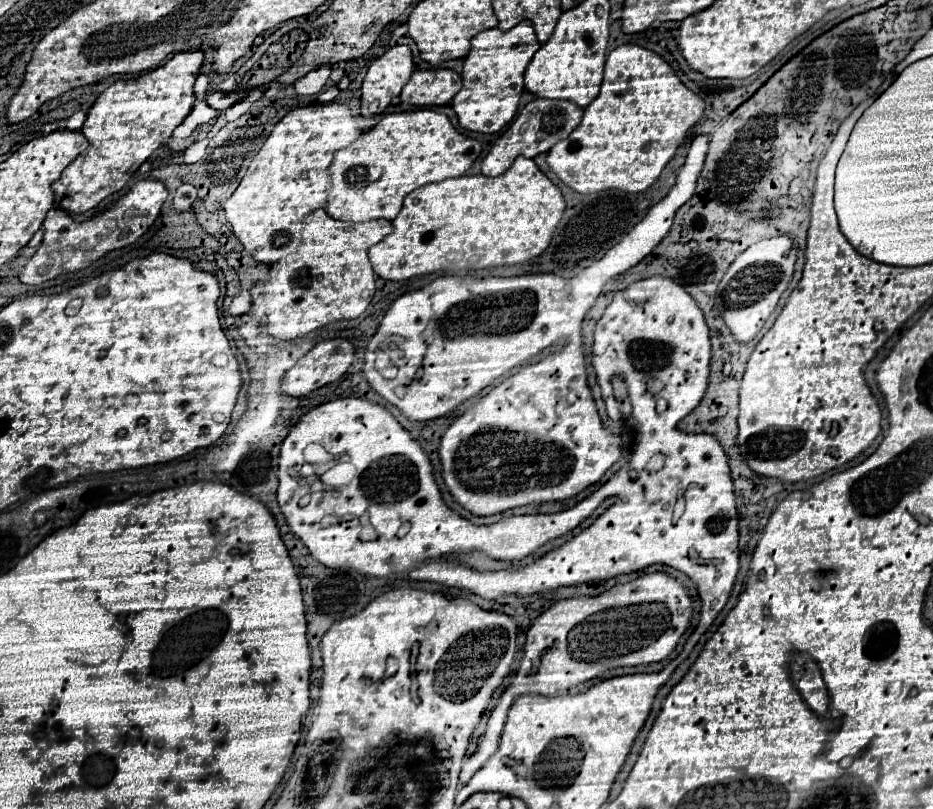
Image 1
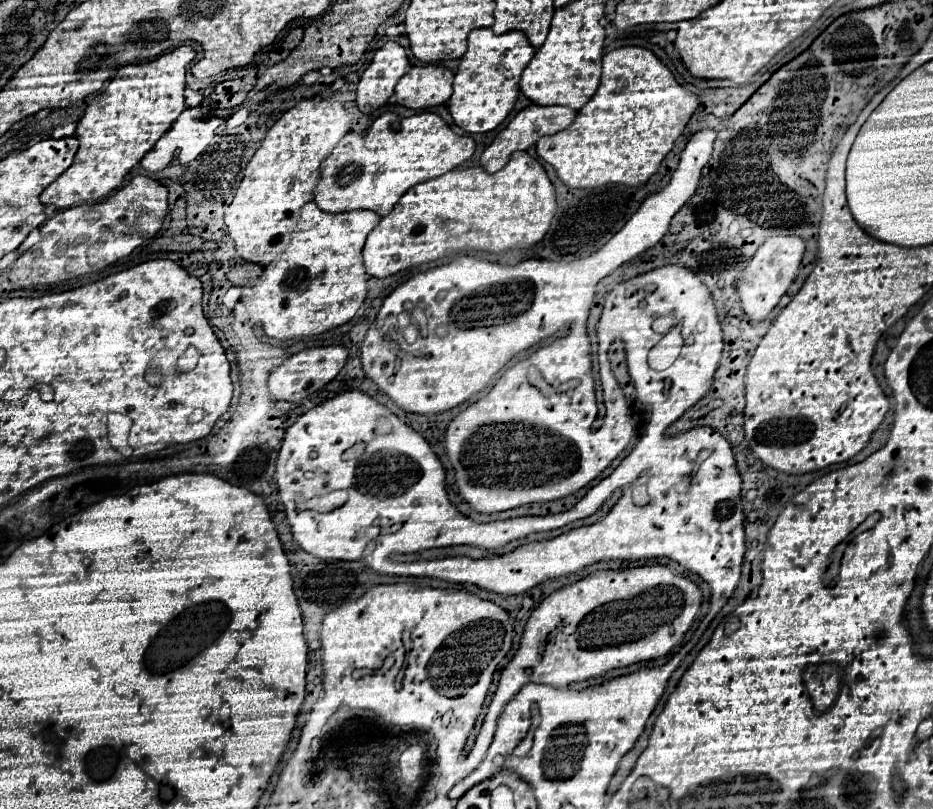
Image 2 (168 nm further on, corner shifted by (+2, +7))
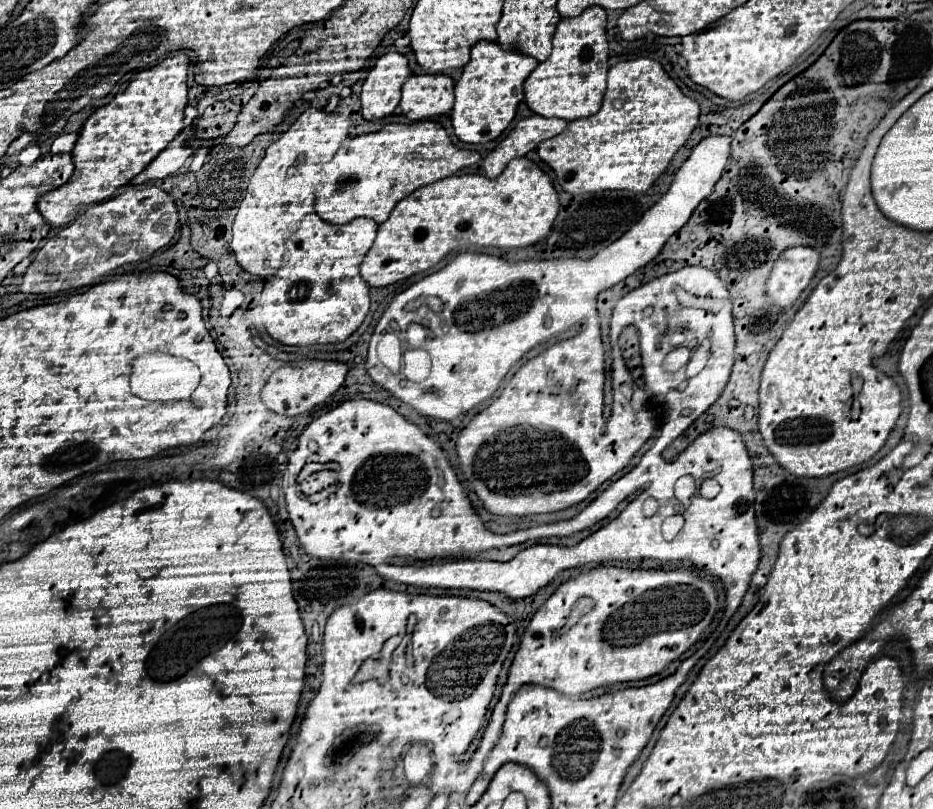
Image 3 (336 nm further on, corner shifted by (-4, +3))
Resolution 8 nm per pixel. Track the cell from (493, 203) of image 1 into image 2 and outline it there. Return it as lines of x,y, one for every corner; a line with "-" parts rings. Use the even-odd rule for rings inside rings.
526,151
512,153
510,161
496,173
488,173
482,167
452,169
436,179
418,183
408,189
394,205
394,209
386,217
382,217
380,223
370,231
362,251
366,273
372,277
390,277
402,269
466,251
500,253
508,249
528,249
546,235
554,213
554,185
550,183
544,167

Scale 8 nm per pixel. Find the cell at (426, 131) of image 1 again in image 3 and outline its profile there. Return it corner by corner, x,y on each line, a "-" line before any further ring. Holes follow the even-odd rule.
418,121
418,123
410,123
410,125
390,123
378,133
368,133
368,135
360,135
360,137
350,139
350,143
340,147
338,153
334,155
334,159
322,167
324,185
320,187
320,191
316,191
314,209
316,209
316,215
320,219
334,223
334,225
344,225
344,223
350,223
352,219
358,219
358,217
374,219
380,225
388,219
388,215
396,207
396,203
400,199
408,197
418,187
424,187
424,185
440,181
444,177
450,177
456,171
470,167
478,161
480,161
478,151
456,149
450,143
450,137
446,135
444,127
436,121

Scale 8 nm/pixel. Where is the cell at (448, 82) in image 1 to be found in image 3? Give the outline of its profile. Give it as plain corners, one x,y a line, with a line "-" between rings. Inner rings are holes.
412,75
402,89
402,113
410,121
446,115
454,105
454,81
446,75

